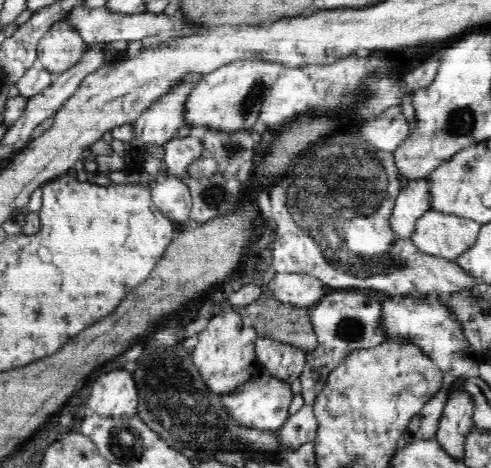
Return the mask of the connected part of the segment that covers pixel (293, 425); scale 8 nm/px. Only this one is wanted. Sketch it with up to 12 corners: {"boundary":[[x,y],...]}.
{"boundary":[[305,404],[275,432],[277,440],[293,452],[313,443],[317,419]]}

